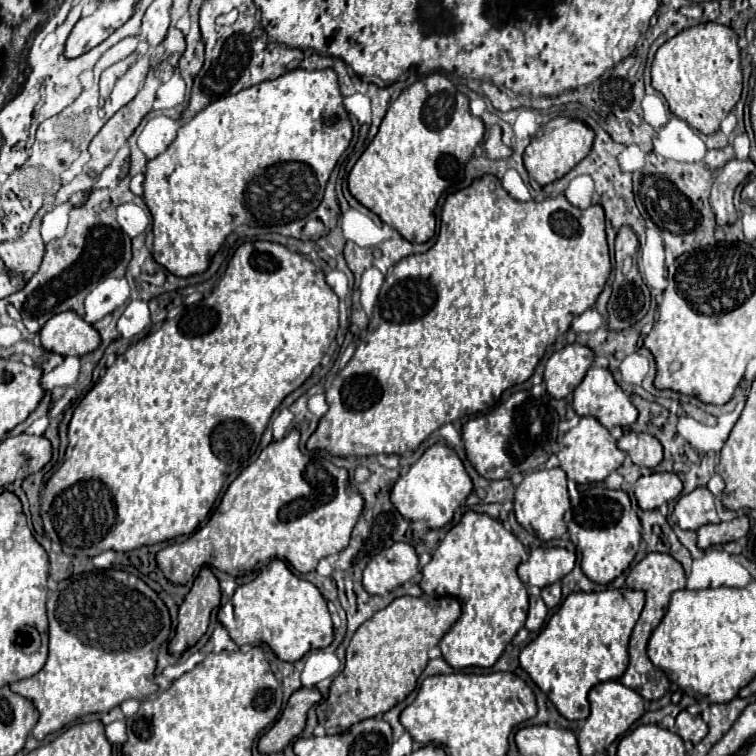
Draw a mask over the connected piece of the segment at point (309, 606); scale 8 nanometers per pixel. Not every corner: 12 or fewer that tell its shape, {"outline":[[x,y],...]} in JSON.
{"outline":[[272,560],[218,620],[296,662],[334,628],[312,582]]}

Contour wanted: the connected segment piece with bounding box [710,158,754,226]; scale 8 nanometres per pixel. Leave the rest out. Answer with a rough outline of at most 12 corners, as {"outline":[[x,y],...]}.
{"outline":[[752,160],[726,162],[712,184],[710,206],[718,226],[738,218],[732,196]]}

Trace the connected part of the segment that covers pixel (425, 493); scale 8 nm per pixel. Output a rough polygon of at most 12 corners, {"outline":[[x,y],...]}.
{"outline":[[444,442],[398,478],[390,500],[406,520],[442,528],[472,480]]}

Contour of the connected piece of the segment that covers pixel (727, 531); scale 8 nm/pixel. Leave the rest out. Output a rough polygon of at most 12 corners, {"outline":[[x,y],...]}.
{"outline":[[748,516],[706,524],[698,548],[740,540],[750,530]]}

